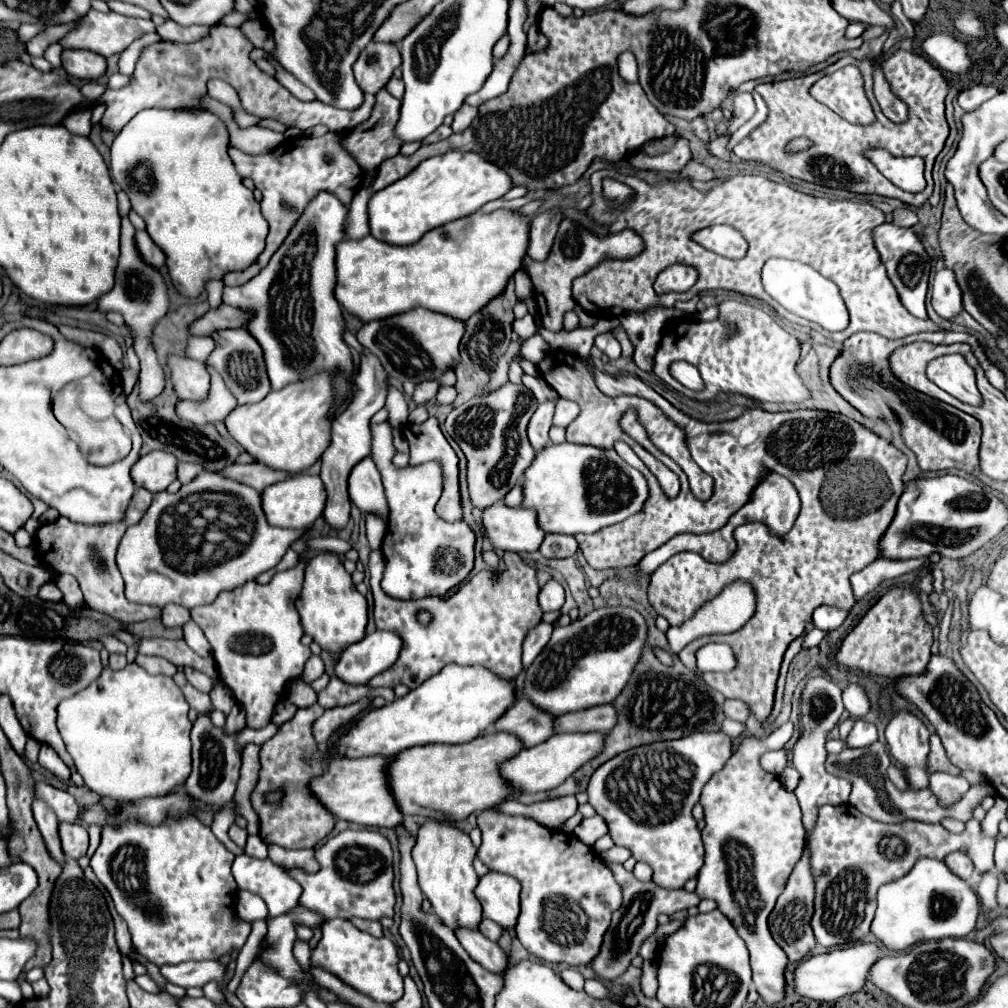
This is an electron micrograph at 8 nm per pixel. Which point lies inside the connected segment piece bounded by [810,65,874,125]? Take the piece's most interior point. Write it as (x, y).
(842, 91)

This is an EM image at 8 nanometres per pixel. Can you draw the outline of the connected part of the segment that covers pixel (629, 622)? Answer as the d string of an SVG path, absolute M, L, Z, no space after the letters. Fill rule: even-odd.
M616 605L616 607L594 609L586 617L572 621L566 627L554 627L552 639L542 649L542 653L534 659L534 663L526 669L524 693L542 711L552 713L552 717L612 703L622 693L624 685L628 683L628 677L632 677L632 669L636 667L636 661L640 661L646 641L648 641L646 619L634 607Z

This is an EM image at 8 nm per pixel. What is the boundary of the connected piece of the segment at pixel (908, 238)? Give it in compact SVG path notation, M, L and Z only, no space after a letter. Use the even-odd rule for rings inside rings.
M882 223L874 231L874 245L882 257L882 263L886 265L888 277L898 289L898 295L906 309L916 315L916 317L928 317L926 315L926 293L928 293L928 279L930 279L930 269L932 261L920 241L920 237L912 229L898 227L894 223Z

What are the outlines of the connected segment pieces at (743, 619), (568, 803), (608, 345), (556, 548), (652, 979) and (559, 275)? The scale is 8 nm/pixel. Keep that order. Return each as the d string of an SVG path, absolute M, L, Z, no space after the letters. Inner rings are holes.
M736 581L730 583L728 587L722 589L720 595L716 595L716 599L710 599L704 603L704 607L700 607L700 611L696 611L688 621L684 621L682 625L674 625L670 627L670 631L666 633L672 645L674 653L680 653L690 641L702 637L702 635L712 635L712 633L731 633L741 628L754 615L756 611L756 593L752 589L750 581Z
M574 795L540 801L540 803L532 803L532 805L524 805L518 799L508 799L502 805L498 805L496 809L502 813L508 813L508 815L524 815L524 817L536 819L540 825L550 827L550 829L552 827L560 829L566 823L566 819L570 819L576 813L578 803L576 803Z
M604 333L604 335L596 337L594 345L596 345L602 353L606 353L610 359L618 359L618 357L620 357L620 343L612 337L612 333Z
M548 533L540 545L540 553L546 559L564 559L572 557L578 551L578 543L572 535L556 535Z
M644 961L642 965L642 977L640 977L640 989L646 997L656 997L658 981L656 981L656 961Z
M564 219L560 223L554 247L550 251L550 257L546 261L532 261L530 257L524 257L522 269L530 275L532 283L534 283L534 299L536 299L536 307L540 313L540 323L542 327L550 329L550 331L560 331L562 323L564 323L564 313L573 310L576 301L572 296L572 282L576 277L583 275L596 267L604 257L616 257L616 259L626 259L632 255L638 255L638 249L642 249L642 241L640 237L632 231L620 231L620 233L608 233L604 237L594 235L592 231L588 231L586 227L582 227L580 223L572 221L572 219Z

